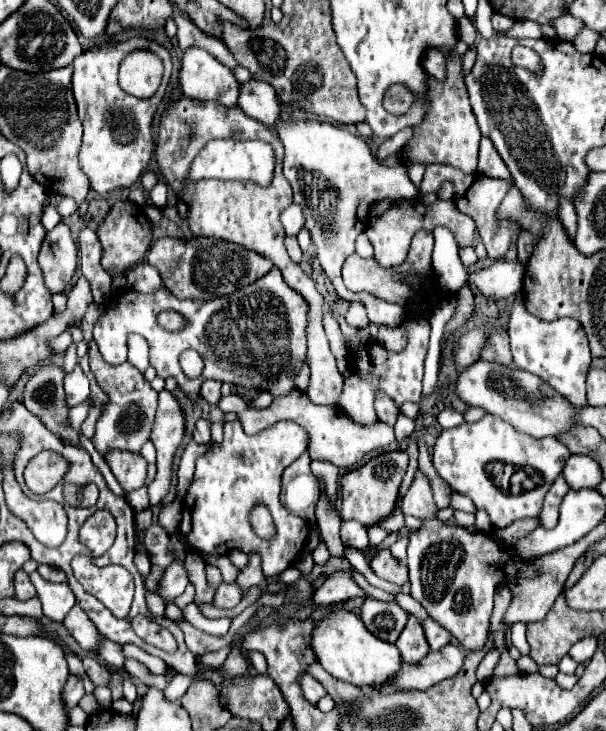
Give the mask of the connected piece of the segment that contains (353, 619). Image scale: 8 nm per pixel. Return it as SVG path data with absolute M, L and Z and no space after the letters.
M331 608L321 616L321 620L317 620L311 634L311 648L317 662L331 676L355 686L379 686L387 682L399 670L401 662L395 644L379 640L365 628L363 620L359 620L355 612L341 608Z

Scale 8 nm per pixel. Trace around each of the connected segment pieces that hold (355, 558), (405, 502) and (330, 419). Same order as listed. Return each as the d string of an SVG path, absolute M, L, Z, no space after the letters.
M346 546L344 549L344 558L346 558L352 567L357 572L361 573L371 585L381 588L392 595L397 594L397 592L401 592L401 588L399 588L399 586L387 582L374 574L370 566L366 563L360 550L351 546Z
M417 470L415 472L415 480L411 482L411 488L405 492L405 496L401 498L401 510L425 520L423 526L415 532L409 534L409 544L407 544L407 568L409 568L409 584L411 584L411 596L427 610L429 618L433 618L435 622L439 622L443 628L447 628L463 648L467 650L475 650L481 648L485 644L485 638L489 634L489 618L491 618L491 610L493 610L493 596L495 596L495 588L499 584L507 582L505 572L491 572L499 566L505 566L505 558L507 558L507 550L505 546L501 546L495 538L491 538L489 534L481 534L477 530L471 528L471 532L463 526L457 524L445 524L435 520L435 502L433 502L433 488L431 488L431 480Z
M291 390L287 396L277 396L271 402L271 406L263 408L263 410L249 408L243 399L235 394L223 397L218 407L224 413L235 412L247 434L257 434L259 430L271 426L277 420L293 420L293 422L297 422L309 437L307 450L311 460L329 460L339 468L349 468L355 462L359 462L369 450L389 446L391 442L395 442L393 426L389 426L389 424L385 424L381 420L377 420L375 424L369 424L369 426L355 424L351 420L351 416L347 416L347 412L343 412L343 408L337 410L337 406L327 408L327 406L311 404L311 400L307 400L307 396L303 392L299 392L299 390Z

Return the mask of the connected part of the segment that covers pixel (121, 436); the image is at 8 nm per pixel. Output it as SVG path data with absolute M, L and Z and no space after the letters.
M91 340L87 356L89 356L91 372L95 374L99 388L107 394L107 402L103 406L101 418L95 424L95 434L91 438L95 450L103 456L111 448L123 448L123 450L129 450L129 452L139 452L141 446L151 436L151 428L153 428L155 412L157 412L157 392L141 376L141 372L137 368L133 368L129 362L119 364L119 366L107 364L99 356L99 348L95 348L95 340Z

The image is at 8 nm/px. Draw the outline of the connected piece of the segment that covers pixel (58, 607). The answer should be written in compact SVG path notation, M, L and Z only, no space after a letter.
M39 572L29 574L33 586L37 588L37 596L43 604L43 614L55 622L63 622L67 612L75 604L75 596L67 584L51 584L45 582Z

